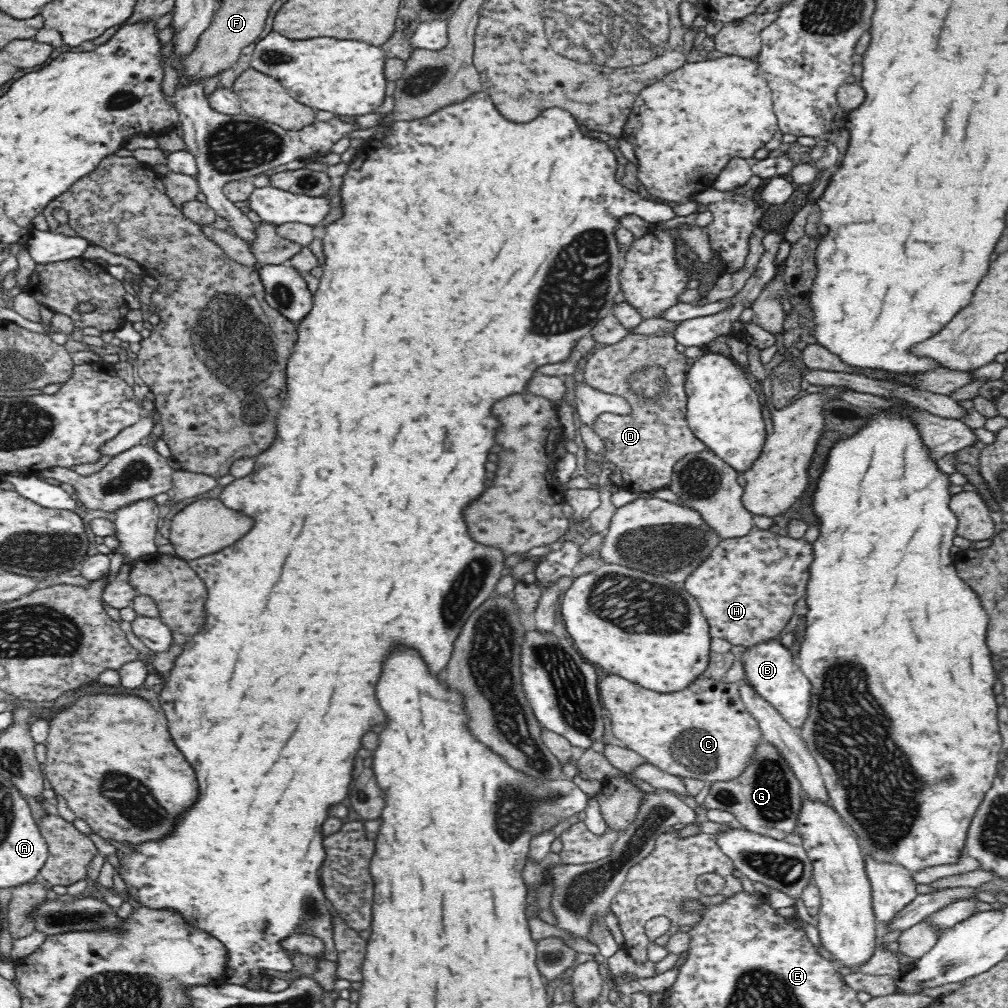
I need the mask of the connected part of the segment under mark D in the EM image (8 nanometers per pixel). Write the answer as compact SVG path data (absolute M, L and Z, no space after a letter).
M628 333L618 344L612 344L612 346L606 346L601 350L594 350L590 352L584 363L586 363L584 368L584 381L588 386L599 390L600 392L613 394L619 397L624 397L630 403L630 414L622 415L622 414L614 414L614 413L602 413L600 416L596 416L596 420L594 420L594 426L592 429L595 431L598 437L602 439L605 446L605 454L598 455L593 453L590 450L586 450L586 458L590 460L594 460L597 462L606 462L603 466L607 466L609 462L613 462L616 464L616 469L612 470L610 480L617 487L622 487L624 490L631 490L639 494L640 492L648 492L651 490L657 490L661 487L667 487L670 484L670 476L673 472L673 466L681 459L686 456L686 454L697 453L706 450L706 445L694 433L692 433L692 429L690 429L690 425L688 425L688 421L686 418L687 413L687 394L685 391L685 378L687 370L690 366L690 360L684 355L684 353L680 353L676 351L676 346L678 346L677 340L673 337L672 334L664 335L664 334L652 334L652 335L644 335L644 334L630 334Z

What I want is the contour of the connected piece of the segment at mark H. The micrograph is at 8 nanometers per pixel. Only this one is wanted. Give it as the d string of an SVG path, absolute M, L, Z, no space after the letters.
M754 526L752 530L746 534L746 536L722 540L722 542L716 546L716 549L712 552L712 554L710 554L710 557L705 562L702 562L702 564L700 564L698 568L690 574L690 577L684 582L684 585L685 590L698 601L702 615L709 623L709 633L711 638L724 638L724 640L727 640L734 646L750 647L778 636L787 628L790 620L792 620L795 616L794 608L796 608L796 602L804 596L805 591L807 590L806 587L810 579L809 571L812 562L812 543L803 538L790 538L788 535L780 536L768 531L768 529L760 530L758 527Z

